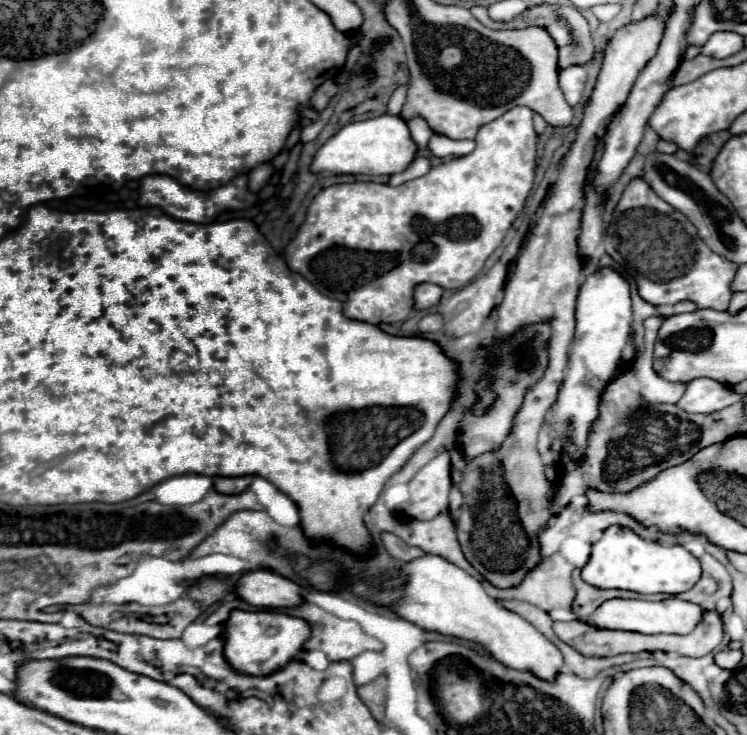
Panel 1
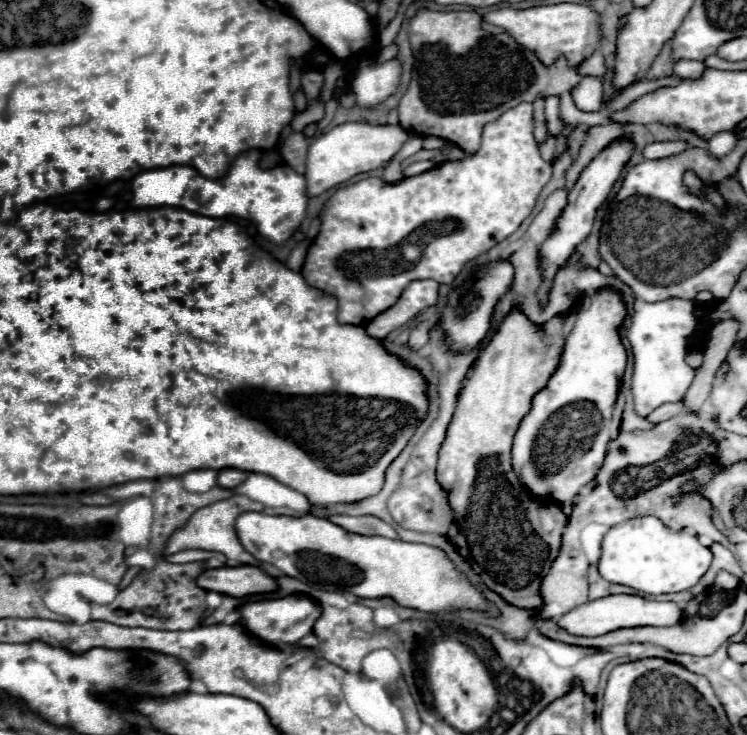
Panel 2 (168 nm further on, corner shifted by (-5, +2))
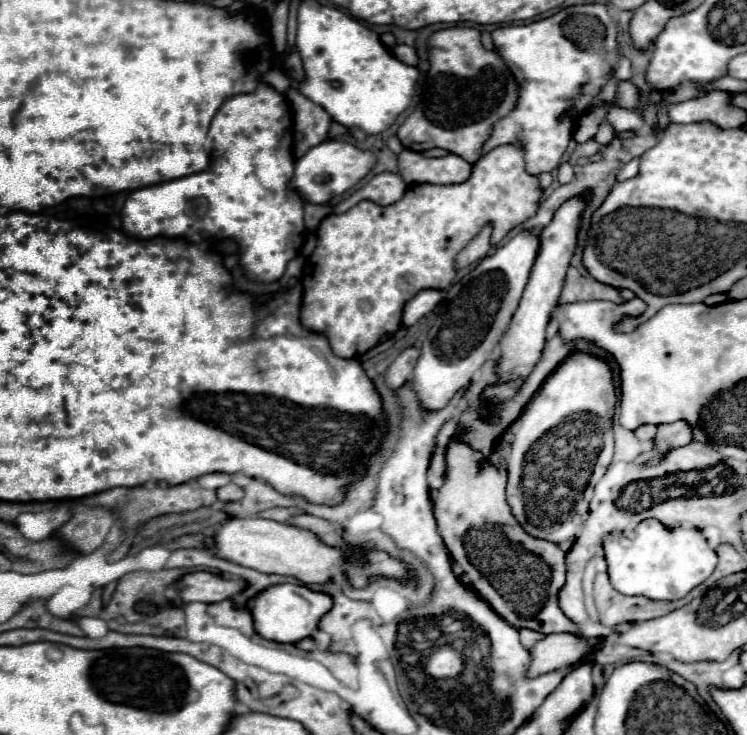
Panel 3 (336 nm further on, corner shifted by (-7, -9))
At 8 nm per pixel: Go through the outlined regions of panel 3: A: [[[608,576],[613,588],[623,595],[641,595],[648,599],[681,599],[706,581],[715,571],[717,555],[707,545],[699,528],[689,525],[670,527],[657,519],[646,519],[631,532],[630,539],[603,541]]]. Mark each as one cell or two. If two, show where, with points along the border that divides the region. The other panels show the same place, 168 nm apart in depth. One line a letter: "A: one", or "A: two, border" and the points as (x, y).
A: one

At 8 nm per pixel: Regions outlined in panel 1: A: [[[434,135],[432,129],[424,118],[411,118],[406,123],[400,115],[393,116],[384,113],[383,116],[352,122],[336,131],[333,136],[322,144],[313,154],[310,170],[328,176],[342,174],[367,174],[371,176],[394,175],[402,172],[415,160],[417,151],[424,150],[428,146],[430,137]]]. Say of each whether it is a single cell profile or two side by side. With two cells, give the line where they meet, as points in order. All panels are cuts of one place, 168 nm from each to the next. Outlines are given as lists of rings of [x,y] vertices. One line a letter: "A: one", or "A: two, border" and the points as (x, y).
A: two, border (408, 123), (410, 136), (417, 150)

